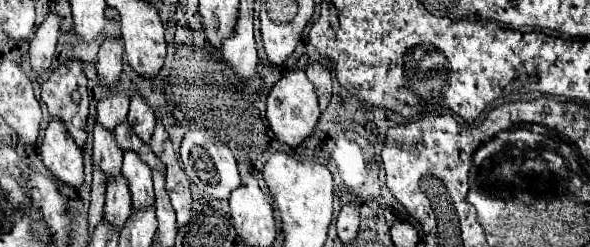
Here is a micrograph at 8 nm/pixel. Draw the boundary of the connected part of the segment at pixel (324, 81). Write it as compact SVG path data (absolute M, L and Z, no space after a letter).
M313 62L313 64L305 70L305 74L307 74L307 78L313 82L313 86L315 86L315 94L317 94L317 98L319 98L321 110L325 110L327 104L329 104L329 100L331 100L331 72L329 72L325 66Z

